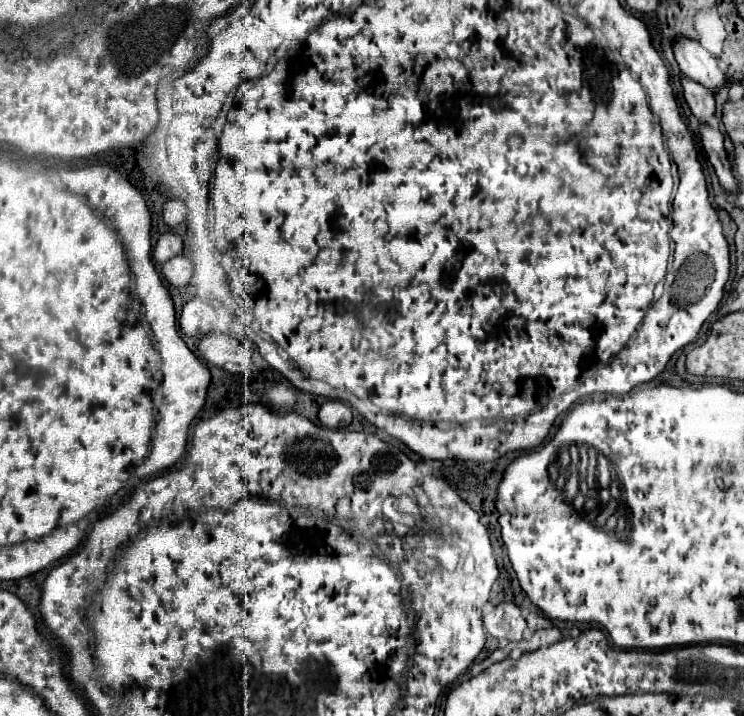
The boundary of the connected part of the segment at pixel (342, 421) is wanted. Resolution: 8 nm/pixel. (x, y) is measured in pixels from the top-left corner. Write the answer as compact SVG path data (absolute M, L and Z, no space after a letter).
M327 400L317 416L325 428L345 428L351 424L351 408L341 400Z

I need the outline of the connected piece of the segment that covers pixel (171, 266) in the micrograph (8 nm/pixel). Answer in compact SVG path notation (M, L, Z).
M179 254L179 256L171 258L171 260L167 260L163 264L161 272L163 272L165 280L171 286L181 288L181 286L187 286L189 280L191 280L191 276L193 276L193 262L189 258L185 258L183 254Z

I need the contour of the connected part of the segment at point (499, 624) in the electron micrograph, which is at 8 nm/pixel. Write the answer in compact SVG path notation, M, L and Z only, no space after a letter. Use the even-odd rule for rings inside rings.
M503 602L503 604L495 606L495 610L491 614L485 614L483 624L485 624L485 630L493 638L509 640L509 642L519 642L527 628L527 622L525 622L521 610L509 602Z

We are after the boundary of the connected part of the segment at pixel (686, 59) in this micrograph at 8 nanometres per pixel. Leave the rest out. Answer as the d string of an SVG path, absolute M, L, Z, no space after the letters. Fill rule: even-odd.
M677 40L675 58L679 62L681 74L703 84L705 88L715 90L725 84L725 74L717 60L697 40Z

